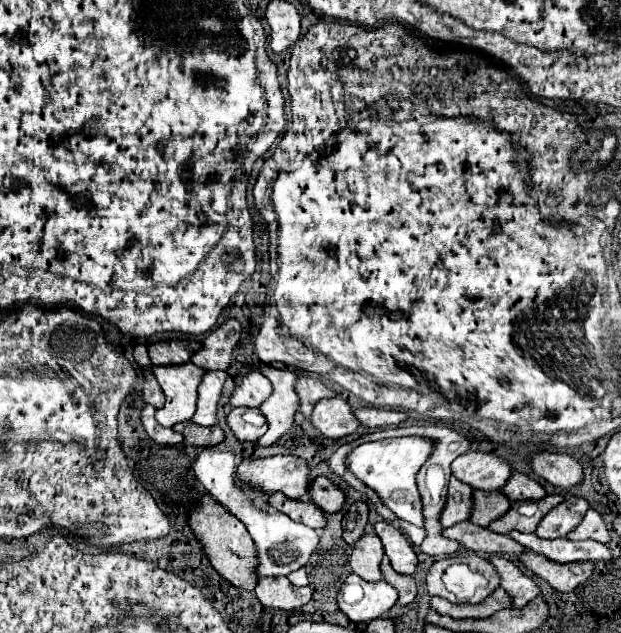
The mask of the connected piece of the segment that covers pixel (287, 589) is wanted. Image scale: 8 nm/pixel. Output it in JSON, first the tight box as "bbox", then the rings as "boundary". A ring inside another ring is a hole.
{"bbox":[255,576,311,610],"boundary":[[[285,576],[259,578],[255,586],[255,596],[267,608],[295,610],[311,600],[311,588],[309,586],[297,588]]]}

